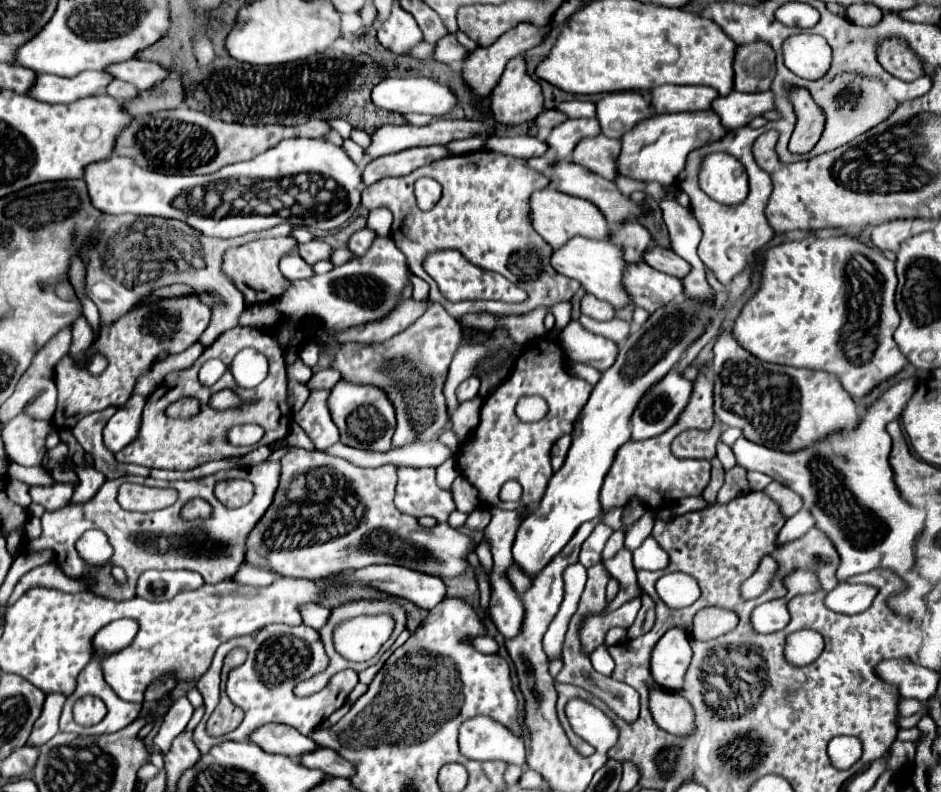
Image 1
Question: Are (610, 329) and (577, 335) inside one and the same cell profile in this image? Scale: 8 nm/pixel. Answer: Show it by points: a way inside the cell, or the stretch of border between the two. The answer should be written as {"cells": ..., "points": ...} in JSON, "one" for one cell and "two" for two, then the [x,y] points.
{"cells":"two","points":[[578,320],[587,330],[599,336],[604,336],[607,340],[612,340],[618,345]]}

